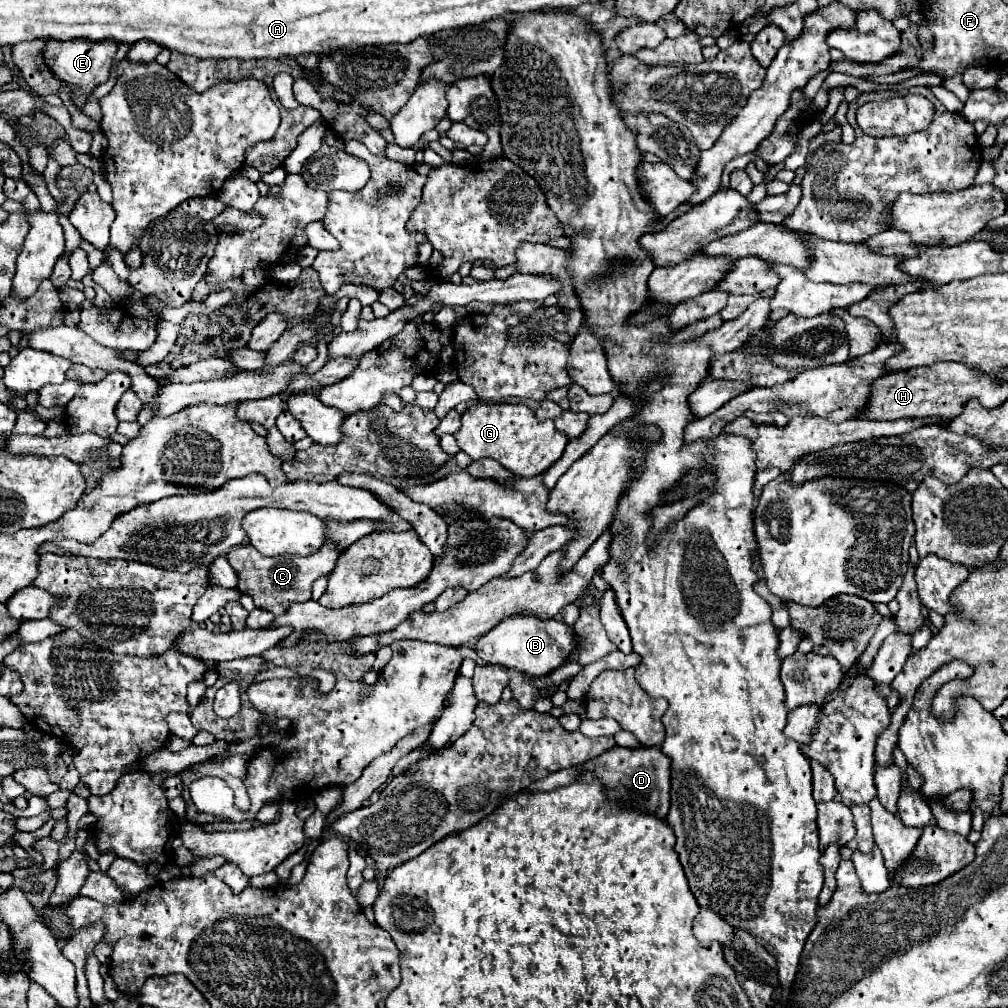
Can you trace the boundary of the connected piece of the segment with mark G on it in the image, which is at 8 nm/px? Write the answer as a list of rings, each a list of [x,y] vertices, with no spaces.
[[[476,404],[462,414],[462,428],[454,432],[460,450],[472,460],[494,458],[518,478],[546,472],[564,452],[568,436],[558,432],[552,420],[540,422],[524,404]]]

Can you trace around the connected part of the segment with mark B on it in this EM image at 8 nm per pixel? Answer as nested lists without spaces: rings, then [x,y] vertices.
[[[508,616],[476,642],[476,654],[486,664],[502,664],[532,676],[546,676],[572,658],[578,646],[574,630],[560,620],[538,620],[536,616]]]

